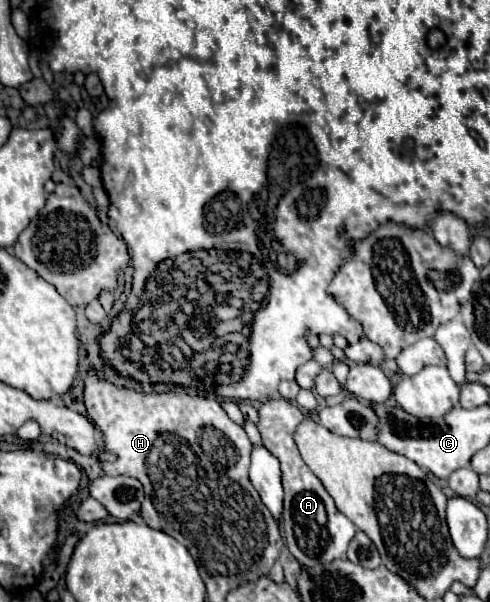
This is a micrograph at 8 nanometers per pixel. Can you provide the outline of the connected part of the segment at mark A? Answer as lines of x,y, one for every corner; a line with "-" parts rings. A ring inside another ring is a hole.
287,399
267,401
259,407
257,429
263,437
263,445
267,447
267,451
271,451
271,455
275,455
281,463
283,489
285,489
283,533
285,533
287,547
301,565
311,567
311,559
319,563
331,563
333,559
343,559
347,553
349,541
355,535
355,525
343,513
337,511
323,483
311,473
311,469
301,459
293,433
303,419
305,419
303,413

